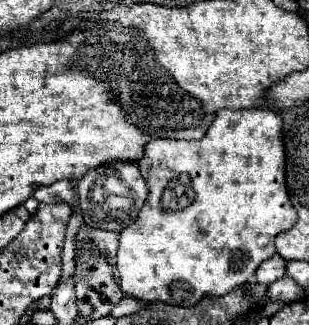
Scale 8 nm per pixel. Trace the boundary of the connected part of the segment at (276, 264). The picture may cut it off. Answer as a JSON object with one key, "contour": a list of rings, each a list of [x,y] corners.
{"contour":[[[274,255],[274,257],[266,259],[256,271],[258,283],[268,287],[268,285],[272,285],[272,281],[278,281],[280,277],[284,277],[284,265],[286,265],[286,261],[280,255]]]}

